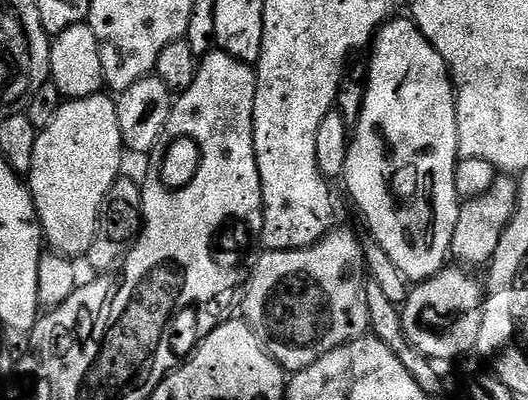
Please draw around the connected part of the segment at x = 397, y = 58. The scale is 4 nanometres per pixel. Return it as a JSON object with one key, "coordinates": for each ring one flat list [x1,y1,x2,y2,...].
{"coordinates":[[394,17,382,25,373,37,368,55,363,109,359,113,359,121,351,131,343,184,345,183,346,189,349,190,354,205,361,210,361,215,365,218,366,225,369,226,368,234,379,245,383,245,383,253,387,253,387,257,391,257,391,261,395,261,395,269,399,269,399,273,414,284,424,283,432,275,438,275,450,258,451,233,455,233,455,221,459,221,463,202,455,189,455,169,459,162,457,93,453,89,453,79,449,76,449,67,446,66,443,57,439,57,439,49,435,49,435,45,431,45,431,41,427,41,427,37,423,37,423,33,417,28,417,24,413,22,412,18]]}

